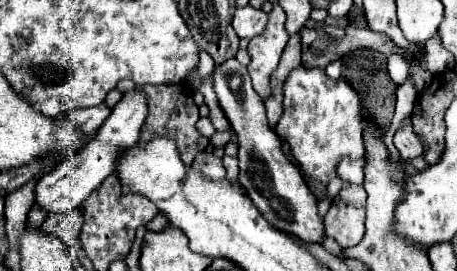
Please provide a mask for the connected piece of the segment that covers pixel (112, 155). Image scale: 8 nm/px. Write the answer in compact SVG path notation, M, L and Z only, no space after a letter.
M134 87L126 93L122 93L122 99L114 105L110 117L104 121L104 125L98 129L96 137L86 145L84 151L78 153L78 157L64 161L56 165L50 173L42 175L42 179L36 185L36 207L46 213L68 213L72 209L78 209L82 199L94 191L94 187L100 187L102 179L114 173L114 165L118 163L118 157L126 147L132 147L140 137L140 127L148 115L148 95L142 91L142 87Z

